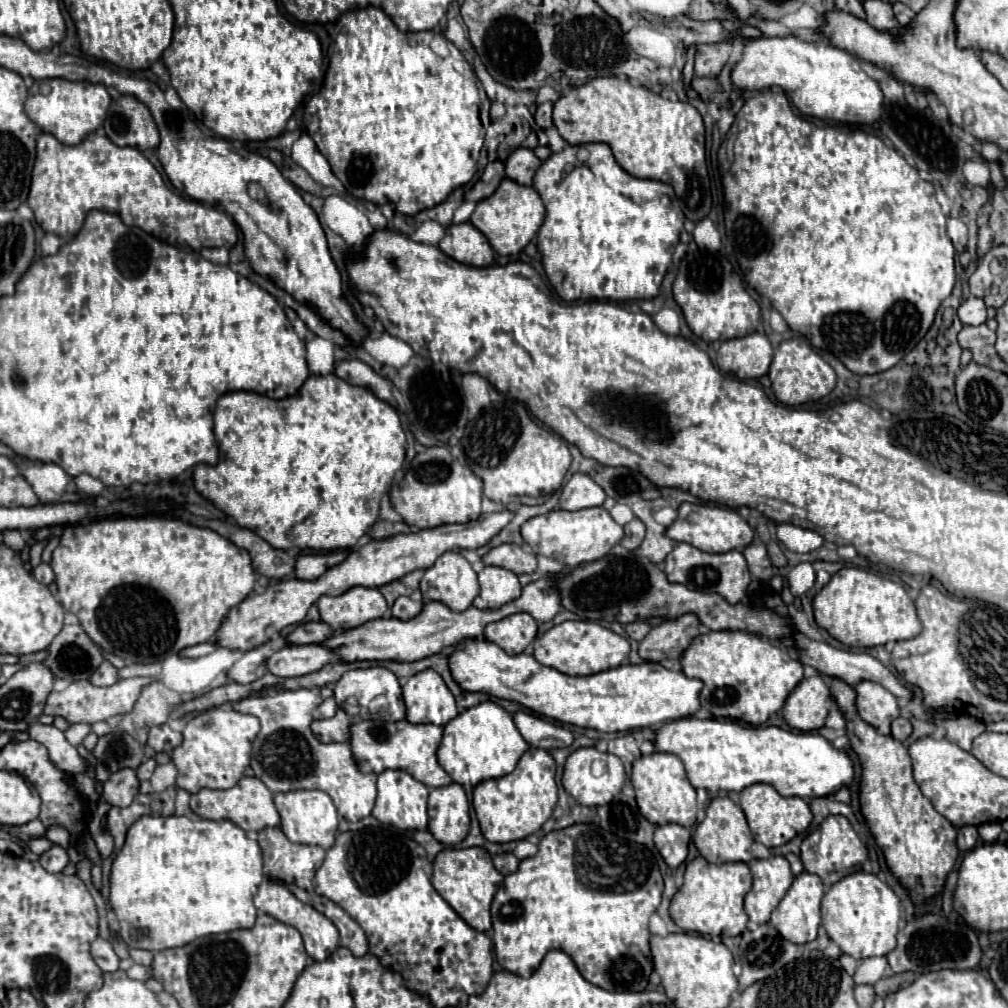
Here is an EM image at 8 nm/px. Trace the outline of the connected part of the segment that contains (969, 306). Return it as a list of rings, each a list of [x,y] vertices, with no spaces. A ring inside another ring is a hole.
[[[969,296],[965,302],[961,302],[957,314],[965,326],[979,326],[987,322],[987,306],[981,302],[981,298]]]

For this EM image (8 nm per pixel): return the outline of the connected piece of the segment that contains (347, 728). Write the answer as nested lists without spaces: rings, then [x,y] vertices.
[[[337,710],[337,714],[329,720],[315,720],[311,730],[321,742],[345,742],[351,738],[351,724],[353,718],[349,718],[343,710]]]

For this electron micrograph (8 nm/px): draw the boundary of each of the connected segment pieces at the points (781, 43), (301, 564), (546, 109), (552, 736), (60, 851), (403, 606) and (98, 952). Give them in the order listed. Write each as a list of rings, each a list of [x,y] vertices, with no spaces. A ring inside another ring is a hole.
[[[797,36],[749,40],[743,48],[743,58],[731,70],[731,82],[747,92],[781,88],[801,114],[819,120],[871,124],[881,116],[883,94],[879,84],[865,74],[857,58],[829,42],[805,42]]]
[[[329,552],[329,554],[303,554],[297,558],[297,578],[301,580],[317,580],[327,568],[343,562],[345,554]]]
[[[543,102],[537,106],[537,112],[535,112],[535,122],[541,130],[547,130],[553,126],[553,118],[551,118],[551,112],[553,112],[553,102]]]
[[[517,712],[513,718],[521,736],[533,748],[555,750],[555,748],[567,748],[573,744],[573,734],[557,722],[543,720],[541,716],[533,716],[531,712]]]
[[[53,846],[53,848],[47,850],[45,854],[41,854],[39,862],[41,862],[41,866],[45,866],[45,870],[49,870],[49,872],[63,872],[63,868],[69,864],[69,856],[67,856],[65,848]]]
[[[401,596],[395,600],[395,604],[391,608],[391,616],[399,618],[399,620],[409,620],[421,612],[421,606],[423,606],[423,602],[415,602],[407,596]]]
[[[97,938],[91,944],[91,956],[103,972],[115,972],[119,968],[119,958],[117,958],[117,954],[113,950],[113,944],[109,940]]]

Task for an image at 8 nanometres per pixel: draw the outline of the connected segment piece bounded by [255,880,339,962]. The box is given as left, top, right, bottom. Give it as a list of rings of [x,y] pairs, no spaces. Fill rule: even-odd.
[[[265,880],[265,882],[259,886],[259,892],[255,894],[255,906],[257,906],[257,910],[261,910],[261,912],[265,912],[265,914],[269,914],[269,916],[273,916],[273,918],[277,918],[279,922],[297,928],[297,930],[301,932],[301,936],[303,936],[305,950],[307,950],[307,954],[309,954],[313,960],[321,962],[321,960],[325,960],[329,954],[333,954],[333,950],[337,950],[337,946],[339,946],[339,930],[335,928],[335,924],[333,924],[329,918],[325,918],[321,912],[317,912],[313,906],[303,904],[301,900],[297,900],[297,898],[287,890],[287,886],[285,886],[283,882]]]

